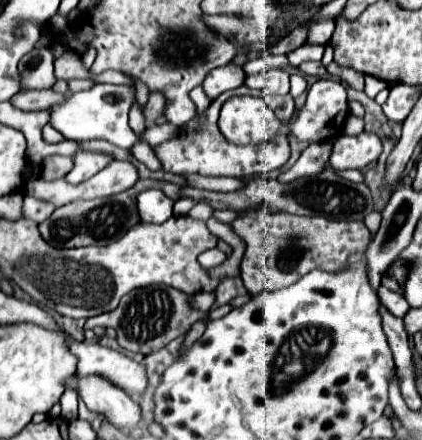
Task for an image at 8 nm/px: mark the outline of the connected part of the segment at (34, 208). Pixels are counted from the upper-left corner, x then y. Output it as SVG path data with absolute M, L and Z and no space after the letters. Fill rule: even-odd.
M27 198L23 200L23 218L25 220L33 220L33 222L43 222L49 218L49 214L55 210L55 206L51 206L49 202L37 200L37 198Z

